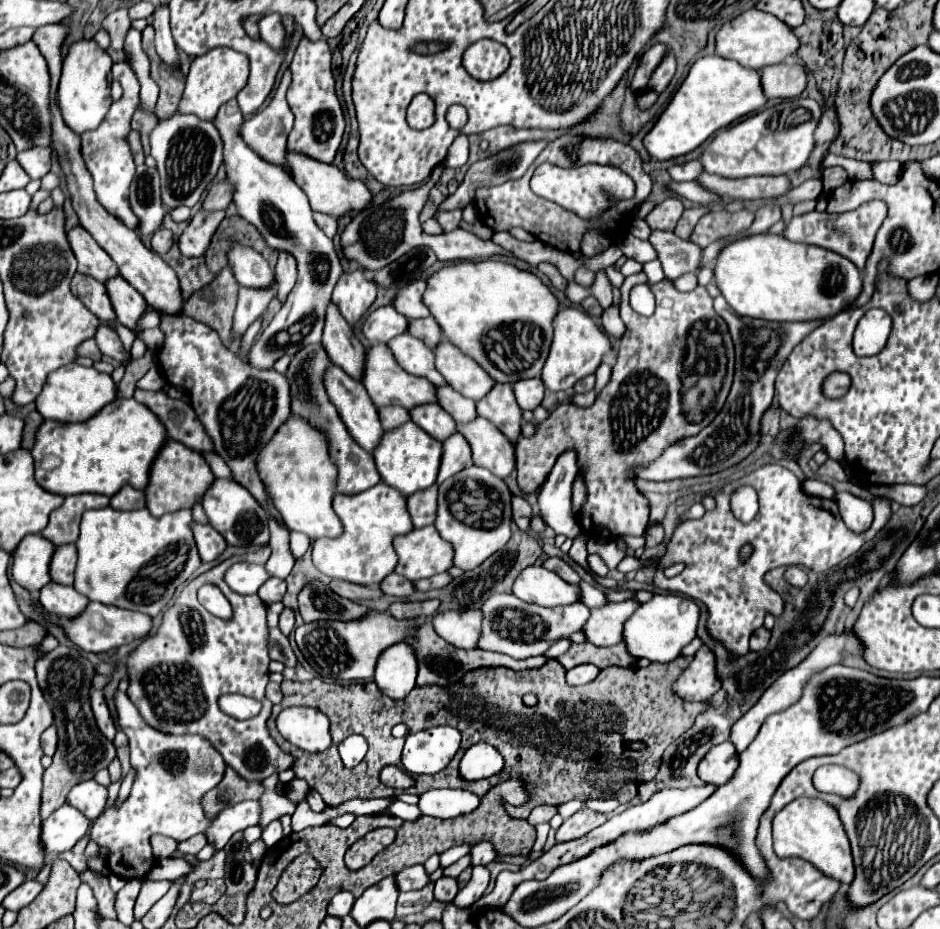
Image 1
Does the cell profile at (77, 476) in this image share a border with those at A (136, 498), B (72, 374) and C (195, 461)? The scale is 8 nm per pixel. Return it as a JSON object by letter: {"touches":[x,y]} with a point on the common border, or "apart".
{"A":{"touches":[124,486]},"B":{"touches":[84,420]},"C":{"touches":[152,462]}}

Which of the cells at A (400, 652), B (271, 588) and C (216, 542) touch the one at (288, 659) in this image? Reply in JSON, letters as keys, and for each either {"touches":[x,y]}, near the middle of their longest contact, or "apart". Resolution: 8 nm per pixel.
{"A":"apart","B":"apart","C":"apart"}

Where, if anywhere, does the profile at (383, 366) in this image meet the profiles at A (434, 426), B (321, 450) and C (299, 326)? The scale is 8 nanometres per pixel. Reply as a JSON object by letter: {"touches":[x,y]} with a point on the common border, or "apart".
{"A":{"touches":[422,404]},"B":"apart","C":"apart"}

